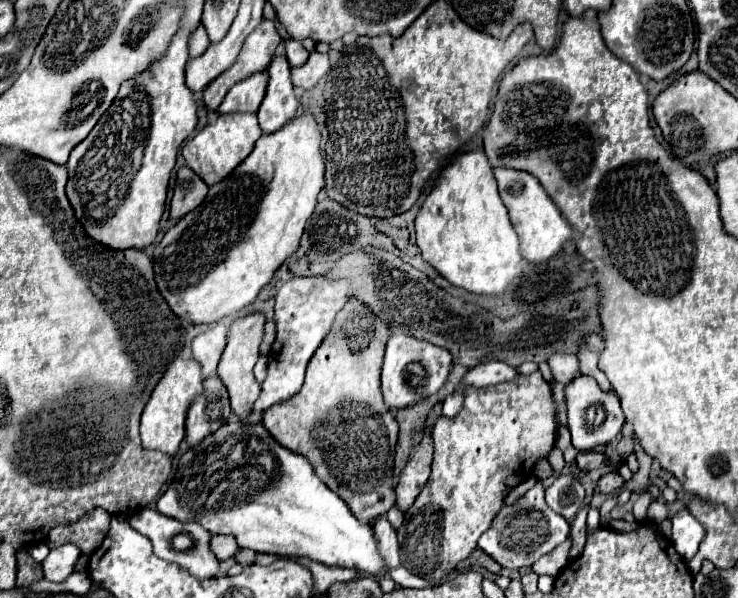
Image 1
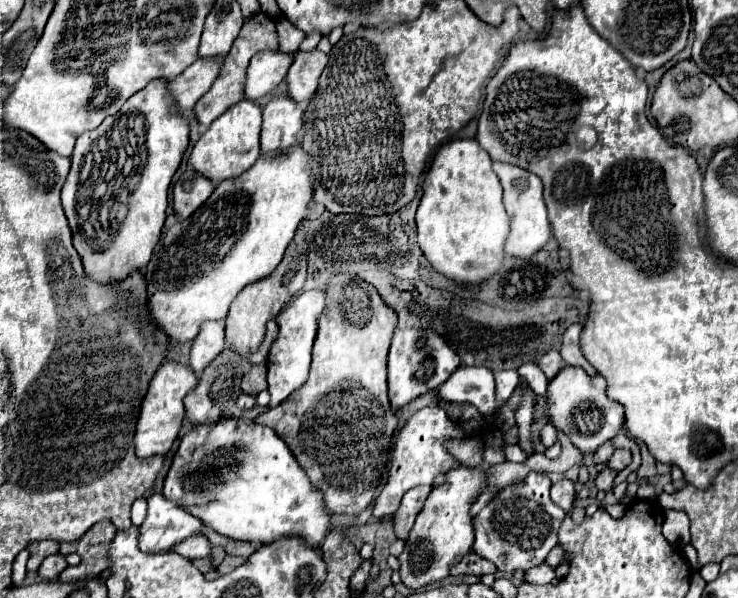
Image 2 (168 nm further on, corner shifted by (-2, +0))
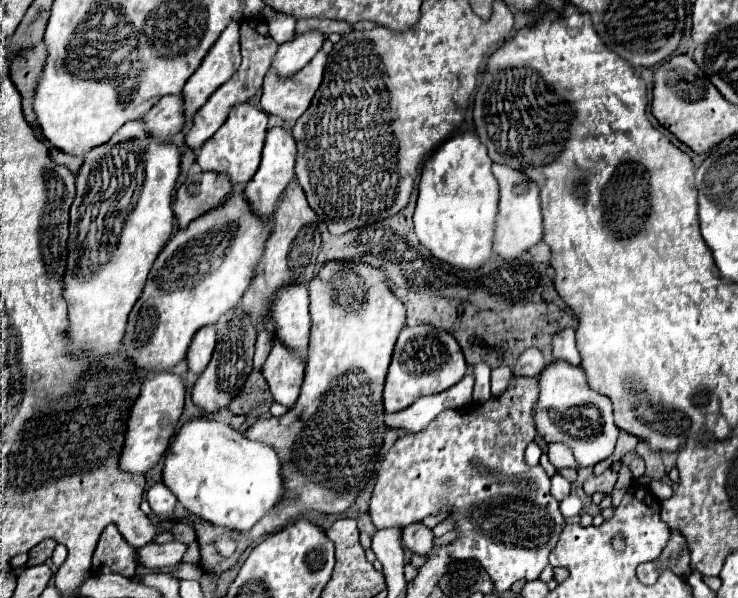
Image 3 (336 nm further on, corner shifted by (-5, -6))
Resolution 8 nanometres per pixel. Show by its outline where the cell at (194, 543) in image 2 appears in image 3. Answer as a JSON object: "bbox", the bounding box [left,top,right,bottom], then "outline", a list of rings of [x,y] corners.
{"bbox":[137,542,187,570],"outline":[[[151,542],[143,550],[137,550],[137,556],[145,568],[163,570],[179,564],[185,552],[187,552],[187,544],[183,542],[167,542],[167,544]]]}

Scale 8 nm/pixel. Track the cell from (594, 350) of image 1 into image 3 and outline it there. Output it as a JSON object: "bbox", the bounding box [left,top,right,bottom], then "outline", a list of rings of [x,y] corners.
{"bbox":[553,328,581,366],"outline":[[[567,328],[565,332],[559,332],[553,338],[553,358],[565,360],[571,366],[581,366],[581,356],[575,346],[575,330],[573,328]]]}

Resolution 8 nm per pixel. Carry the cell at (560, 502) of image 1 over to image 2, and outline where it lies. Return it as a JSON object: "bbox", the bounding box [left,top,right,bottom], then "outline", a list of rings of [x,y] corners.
{"bbox":[550,478,574,512],"outline":[[[564,478],[560,482],[554,482],[552,490],[550,490],[550,496],[564,512],[570,512],[572,500],[574,500],[574,482],[568,480],[568,478]]]}

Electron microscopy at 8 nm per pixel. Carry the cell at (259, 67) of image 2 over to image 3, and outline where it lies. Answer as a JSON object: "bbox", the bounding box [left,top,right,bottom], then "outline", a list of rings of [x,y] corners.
{"bbox":[271,32,323,78],"outline":[[[307,32],[307,34],[297,34],[289,44],[281,44],[277,54],[273,56],[271,70],[277,72],[281,78],[289,78],[297,74],[321,48],[323,36],[319,32]]]}

